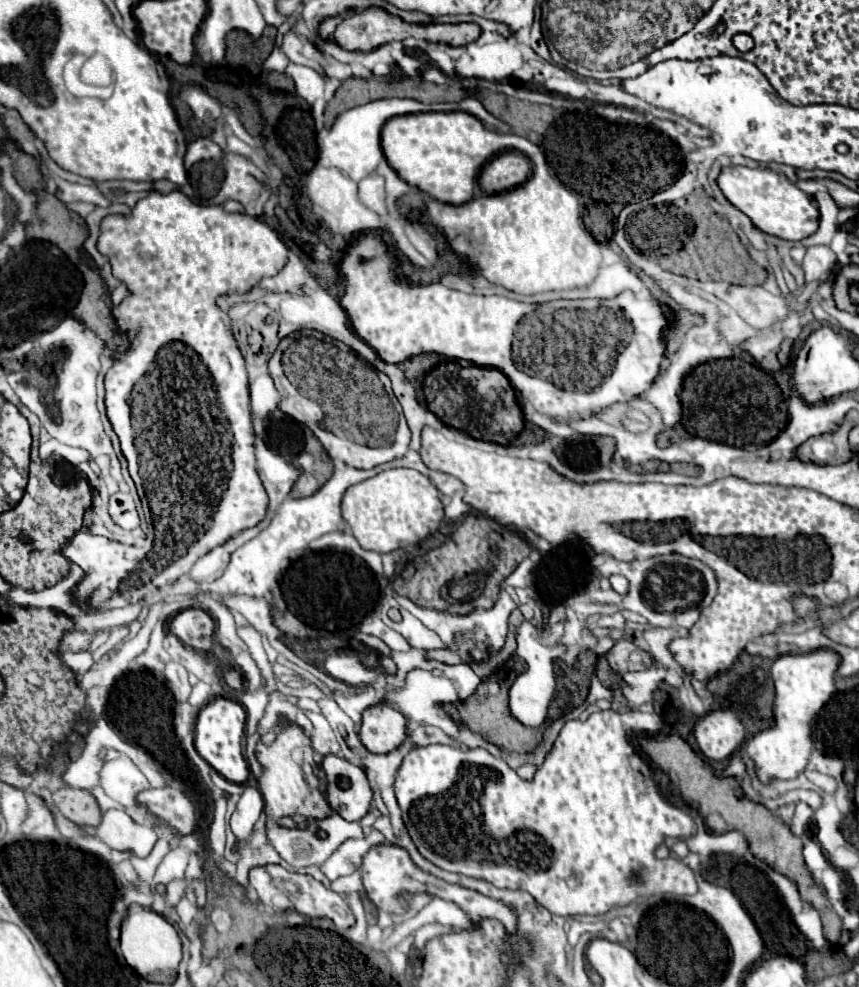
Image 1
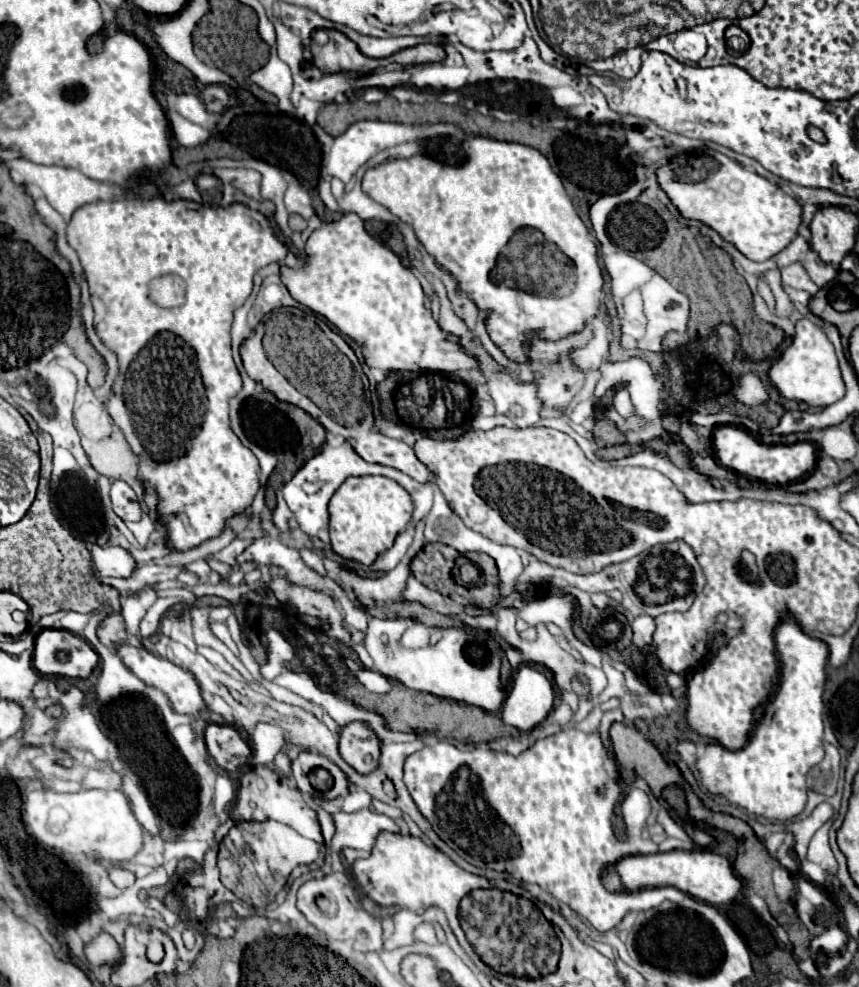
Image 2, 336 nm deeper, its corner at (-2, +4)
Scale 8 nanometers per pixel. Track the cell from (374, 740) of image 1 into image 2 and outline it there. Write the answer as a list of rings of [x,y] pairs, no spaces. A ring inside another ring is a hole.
[[[352,722],[340,732],[340,756],[356,772],[368,774],[376,768],[380,758],[380,740],[362,722]]]

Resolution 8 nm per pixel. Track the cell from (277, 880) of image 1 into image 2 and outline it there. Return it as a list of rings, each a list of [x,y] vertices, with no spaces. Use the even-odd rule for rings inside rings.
[[[334,872],[334,874],[328,874],[324,878],[320,878],[320,880],[306,882],[298,890],[298,910],[308,918],[310,924],[314,924],[320,932],[324,932],[332,940],[346,940],[346,942],[350,942],[350,946],[354,950],[360,950],[360,952],[380,952],[382,950],[382,924],[380,924],[378,918],[370,916],[362,908],[358,896],[354,892],[354,886],[352,886],[352,882],[350,882],[350,878],[346,874],[336,874]]]

